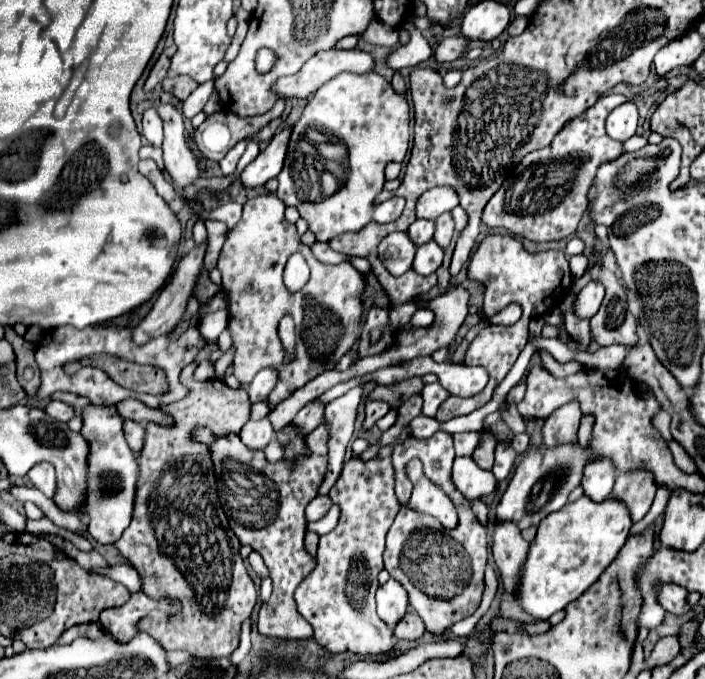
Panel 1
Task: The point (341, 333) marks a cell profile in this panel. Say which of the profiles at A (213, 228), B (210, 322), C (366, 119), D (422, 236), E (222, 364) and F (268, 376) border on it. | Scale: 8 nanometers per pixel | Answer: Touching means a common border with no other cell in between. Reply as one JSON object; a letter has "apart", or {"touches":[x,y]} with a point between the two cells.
{"A":{"touches":[221,247]},"B":{"touches":[228,317]},"C":{"touches":[280,199]},"D":"apart","E":{"touches":[232,357]},"F":{"touches":[274,384]}}

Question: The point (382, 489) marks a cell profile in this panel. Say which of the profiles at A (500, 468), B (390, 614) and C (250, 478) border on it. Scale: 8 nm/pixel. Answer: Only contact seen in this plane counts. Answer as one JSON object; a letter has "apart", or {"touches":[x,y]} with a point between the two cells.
{"A":"apart","B":{"touches":[377,613]},"C":{"touches":[296,602]}}

